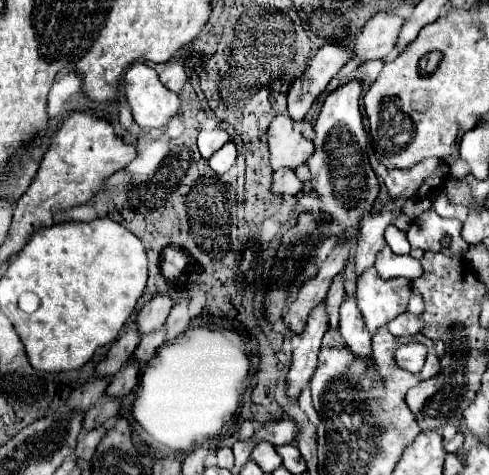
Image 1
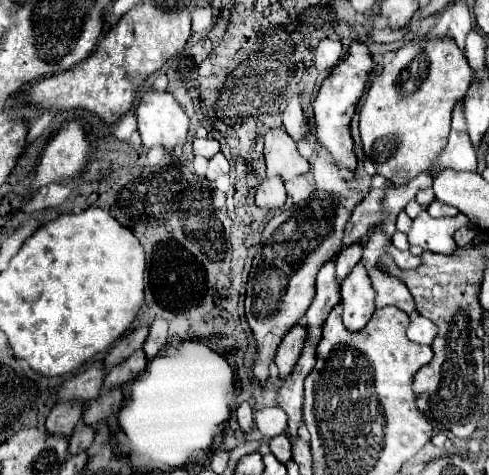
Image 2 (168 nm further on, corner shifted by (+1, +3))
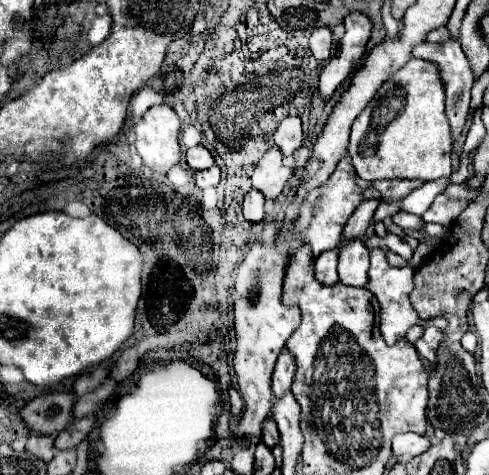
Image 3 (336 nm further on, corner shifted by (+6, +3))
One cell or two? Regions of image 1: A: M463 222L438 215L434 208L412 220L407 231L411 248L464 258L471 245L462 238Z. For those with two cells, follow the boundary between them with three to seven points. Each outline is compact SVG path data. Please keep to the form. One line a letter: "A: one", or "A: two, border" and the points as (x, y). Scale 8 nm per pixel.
A: one

